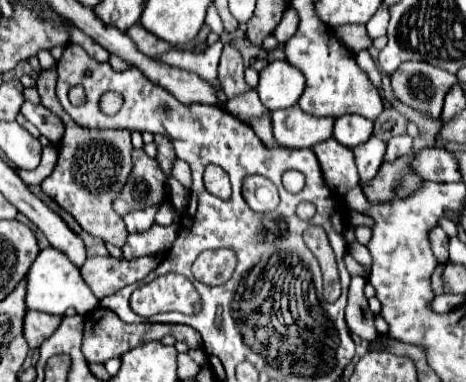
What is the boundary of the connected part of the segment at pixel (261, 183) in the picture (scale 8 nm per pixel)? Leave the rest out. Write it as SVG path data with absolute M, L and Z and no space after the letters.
M248 175L244 179L242 196L249 207L258 213L274 211L280 201L277 187L262 175Z

